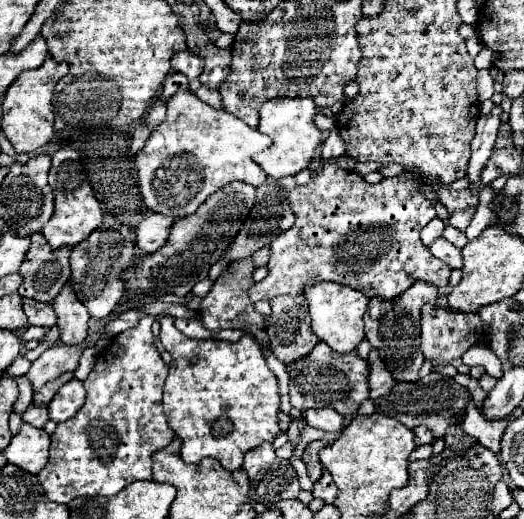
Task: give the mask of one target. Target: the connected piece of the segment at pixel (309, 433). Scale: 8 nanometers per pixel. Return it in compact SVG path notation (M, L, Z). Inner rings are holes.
M306 425L301 434L300 444L294 449L293 452L295 452L295 455L300 456L299 454L296 454L296 452L297 453L303 452L304 448L310 442L322 439L328 440L329 442L333 442L334 440L340 437L340 434L342 434L342 432L336 433L324 432L322 430L318 430L316 428L312 428L311 426Z

